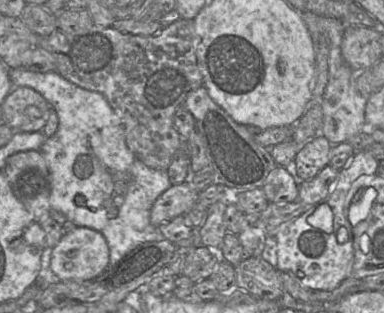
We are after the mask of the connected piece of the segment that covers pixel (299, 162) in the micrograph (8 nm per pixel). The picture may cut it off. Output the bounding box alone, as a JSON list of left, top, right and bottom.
[296,136,331,181]

